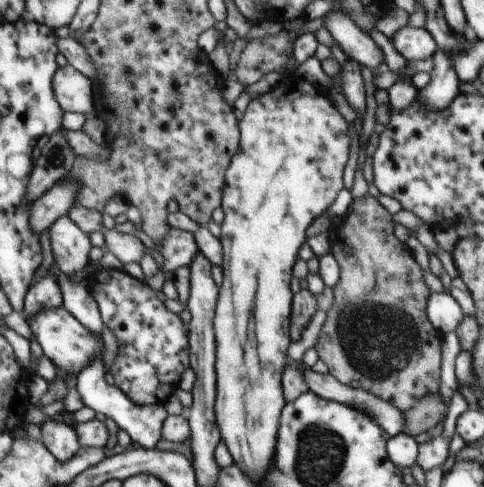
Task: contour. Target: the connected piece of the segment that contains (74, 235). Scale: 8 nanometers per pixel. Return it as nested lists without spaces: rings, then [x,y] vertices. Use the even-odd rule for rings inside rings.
[[[60,217],[50,228],[50,240],[55,264],[53,268],[72,277],[90,263],[90,240],[88,235],[70,220]]]

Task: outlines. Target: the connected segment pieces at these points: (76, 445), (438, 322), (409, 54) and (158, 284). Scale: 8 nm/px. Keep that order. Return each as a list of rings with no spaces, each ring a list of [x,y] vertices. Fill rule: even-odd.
[[[64,418],[44,421],[41,425],[41,434],[41,441],[60,462],[72,458],[81,447],[75,425]]]
[[[432,292],[428,298],[425,311],[428,320],[438,330],[439,335],[454,332],[464,318],[459,302],[449,292]]]
[[[405,26],[395,34],[391,43],[409,61],[432,59],[437,52],[434,37],[425,29]]]
[[[174,228],[169,232],[169,236],[165,239],[165,243],[159,246],[160,252],[165,260],[165,266],[162,271],[158,271],[156,276],[152,278],[144,277],[146,283],[150,284],[150,288],[154,290],[162,290],[165,277],[169,277],[176,268],[180,266],[189,267],[197,257],[201,250],[198,248],[194,238],[194,233]]]

